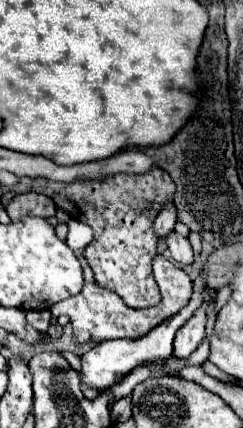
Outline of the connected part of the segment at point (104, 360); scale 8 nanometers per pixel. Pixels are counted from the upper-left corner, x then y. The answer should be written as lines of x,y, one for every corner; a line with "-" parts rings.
197,277
193,281
193,295
189,299
189,305
185,305
185,309
181,309
181,313
175,313
173,317
169,317
169,321
165,321
165,325
159,325
157,329
153,329
153,333
147,333
145,337
139,337
137,341
125,341
125,339
117,339
117,341
101,341
97,347
93,347
89,353
85,353
81,357
83,361
83,371
81,371
81,381
87,383
89,387
97,387
99,391
109,389
115,385
117,377
129,373
131,369
135,369
137,365
151,361
151,359
169,359
173,353
173,337
177,333
177,329
189,321
193,317
193,313
201,307
201,289
207,289
207,281
203,277

